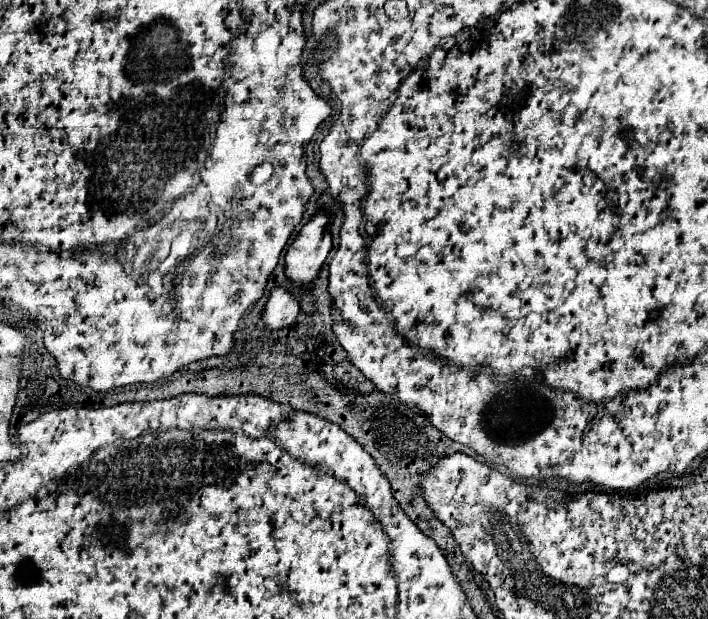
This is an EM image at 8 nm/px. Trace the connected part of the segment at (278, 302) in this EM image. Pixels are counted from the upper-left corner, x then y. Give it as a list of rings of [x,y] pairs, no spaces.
[[[276,286],[272,292],[270,292],[270,298],[266,302],[266,310],[264,310],[264,316],[262,316],[262,322],[268,326],[268,328],[284,328],[288,324],[294,322],[294,318],[298,316],[300,312],[300,304],[298,300],[282,286]]]

